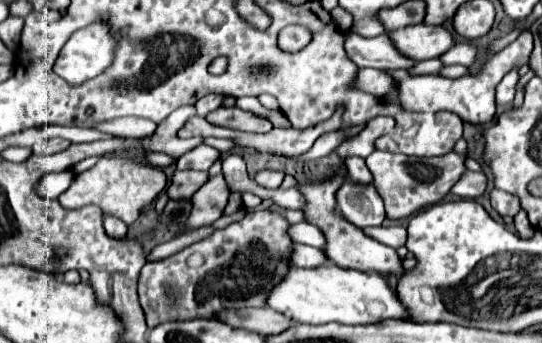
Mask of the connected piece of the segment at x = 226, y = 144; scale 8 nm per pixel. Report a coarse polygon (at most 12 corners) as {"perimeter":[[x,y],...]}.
{"perimeter":[[208,137],[204,142],[229,153],[235,143],[229,139]]}

